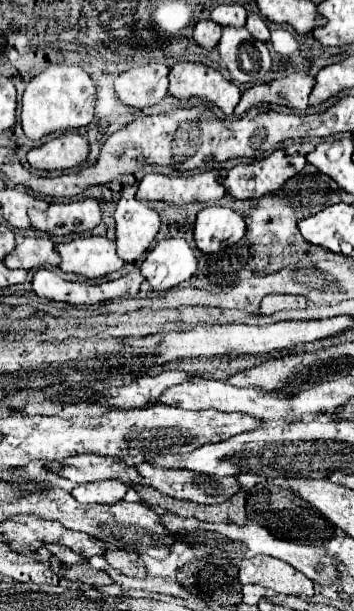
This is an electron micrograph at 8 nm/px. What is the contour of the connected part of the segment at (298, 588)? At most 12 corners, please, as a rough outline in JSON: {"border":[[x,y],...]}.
{"border":[[247,559],[241,583],[275,593],[313,595],[313,581],[285,561]]}

